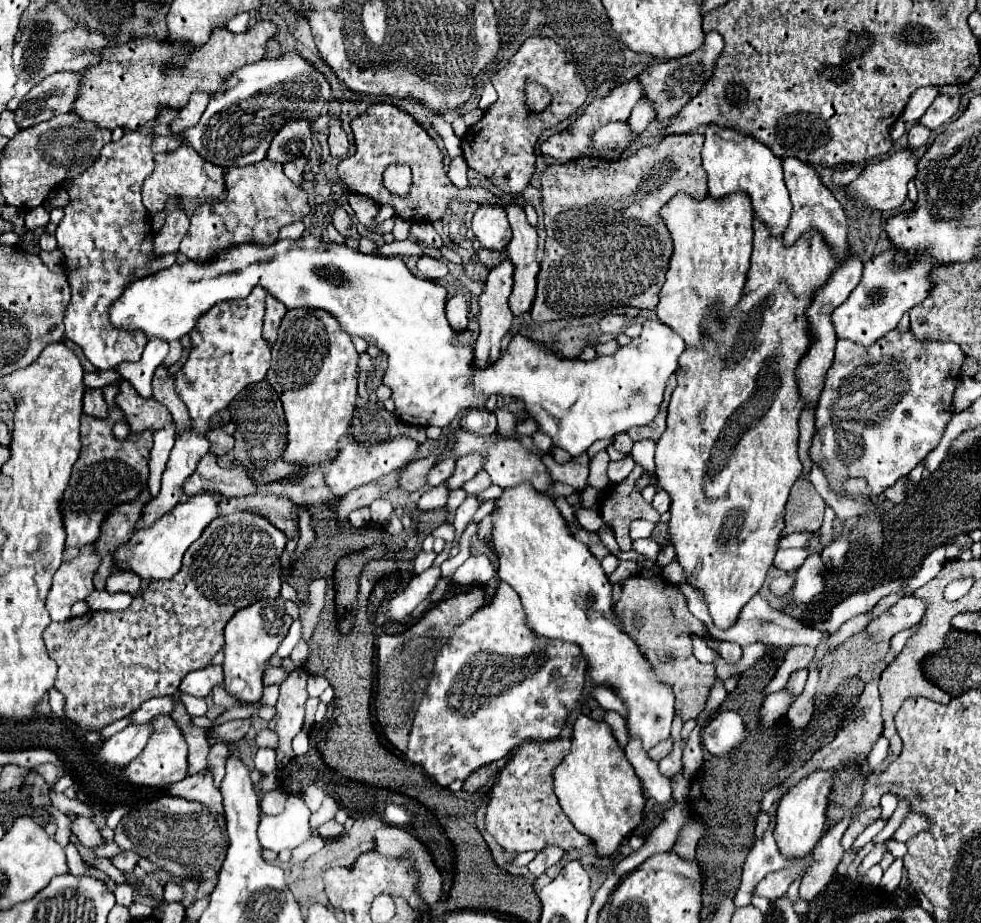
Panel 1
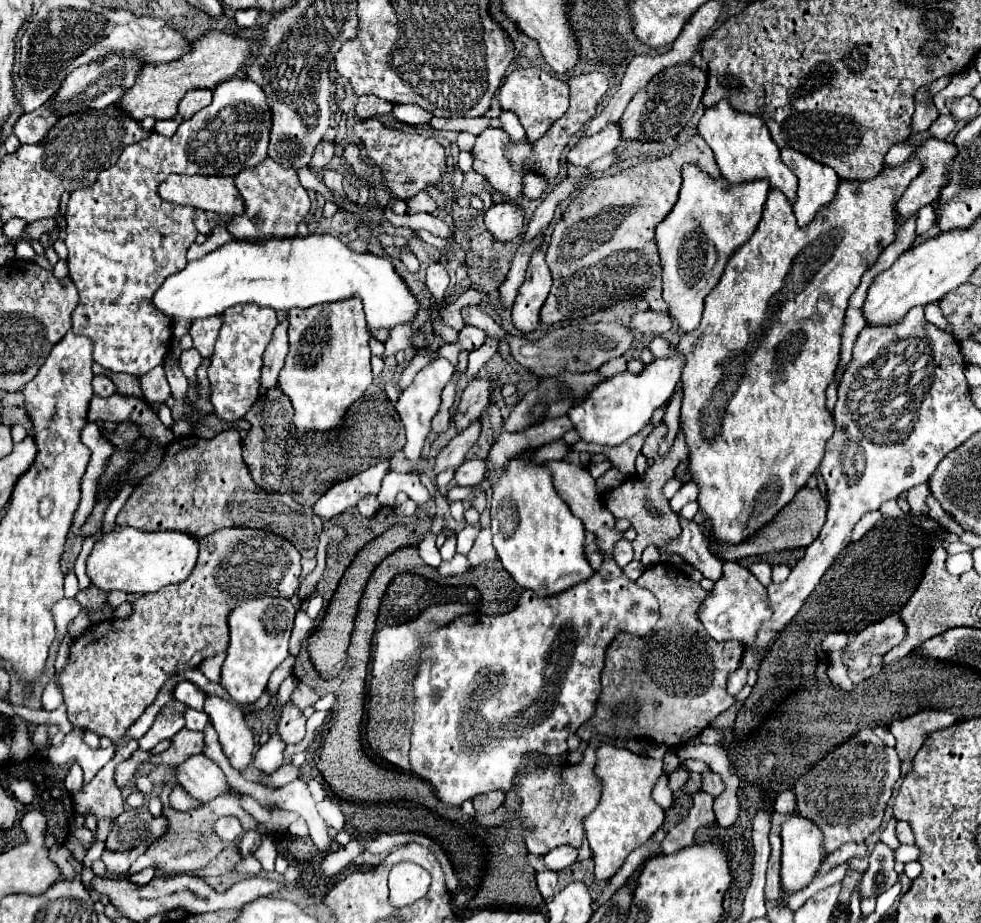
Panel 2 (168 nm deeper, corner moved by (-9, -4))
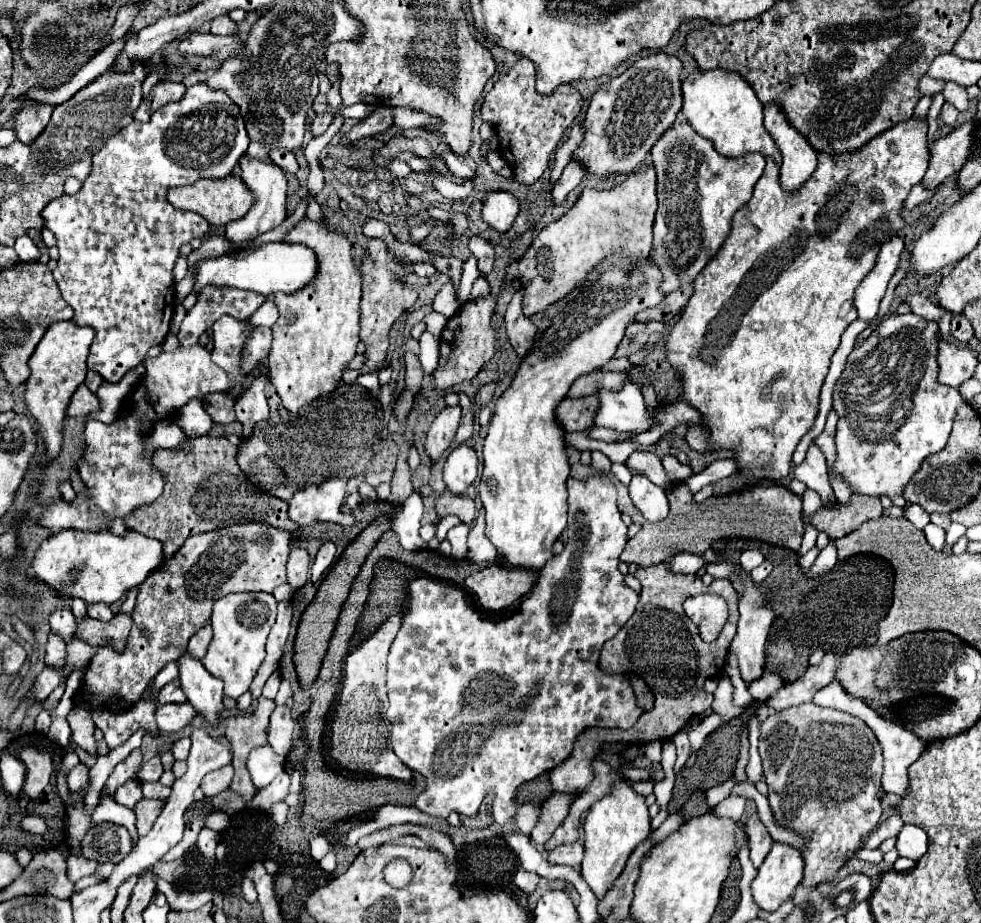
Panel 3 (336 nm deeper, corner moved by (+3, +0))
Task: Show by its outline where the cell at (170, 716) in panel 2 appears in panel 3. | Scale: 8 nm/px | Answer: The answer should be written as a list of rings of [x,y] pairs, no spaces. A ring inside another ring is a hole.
[[[189,702],[165,704],[165,706],[157,706],[155,718],[161,732],[177,732],[193,724],[193,720],[197,718],[197,710]]]

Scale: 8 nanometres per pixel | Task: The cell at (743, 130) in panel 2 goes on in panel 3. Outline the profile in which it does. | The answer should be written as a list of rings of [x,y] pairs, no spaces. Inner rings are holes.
[[[697,70],[699,76],[687,76],[683,80],[683,114],[689,124],[707,140],[715,144],[715,150],[729,158],[739,158],[747,152],[761,152],[773,156],[781,164],[781,150],[773,136],[763,126],[763,104],[757,100],[751,84],[737,72],[729,70]]]

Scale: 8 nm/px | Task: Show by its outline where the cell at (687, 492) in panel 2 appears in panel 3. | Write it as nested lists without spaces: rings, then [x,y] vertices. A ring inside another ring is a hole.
[[[733,458],[717,460],[711,466],[707,466],[703,472],[699,472],[699,474],[691,476],[689,480],[685,480],[685,484],[691,488],[691,492],[697,492],[697,490],[701,490],[707,484],[713,484],[713,482],[717,482],[721,478],[727,478],[727,476],[735,474],[737,468],[739,468],[739,464]]]

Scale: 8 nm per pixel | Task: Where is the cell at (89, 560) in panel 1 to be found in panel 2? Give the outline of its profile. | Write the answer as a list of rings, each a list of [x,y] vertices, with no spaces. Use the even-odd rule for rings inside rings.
[[[63,598],[57,604],[53,604],[51,612],[53,612],[53,620],[59,636],[69,636],[69,624],[77,618],[81,610],[83,606],[77,600],[69,600],[69,598]]]

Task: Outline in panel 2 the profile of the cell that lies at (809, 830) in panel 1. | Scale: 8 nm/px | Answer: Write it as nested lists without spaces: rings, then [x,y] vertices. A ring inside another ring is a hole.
[[[793,812],[787,822],[781,826],[781,840],[783,840],[783,856],[781,856],[781,884],[783,890],[789,894],[803,890],[815,876],[821,860],[823,860],[823,836],[817,826],[801,816],[799,812]]]

